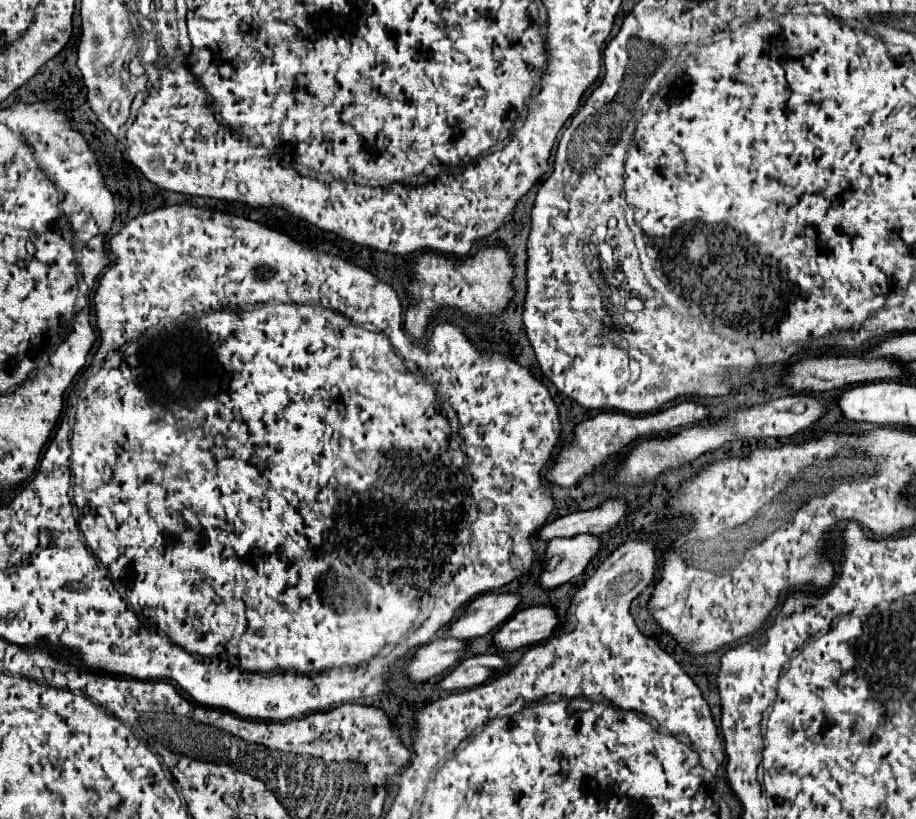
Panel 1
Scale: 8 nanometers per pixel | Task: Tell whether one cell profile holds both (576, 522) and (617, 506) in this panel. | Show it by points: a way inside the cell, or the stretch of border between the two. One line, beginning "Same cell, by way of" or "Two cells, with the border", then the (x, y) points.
Same cell, by way of (598, 517)

